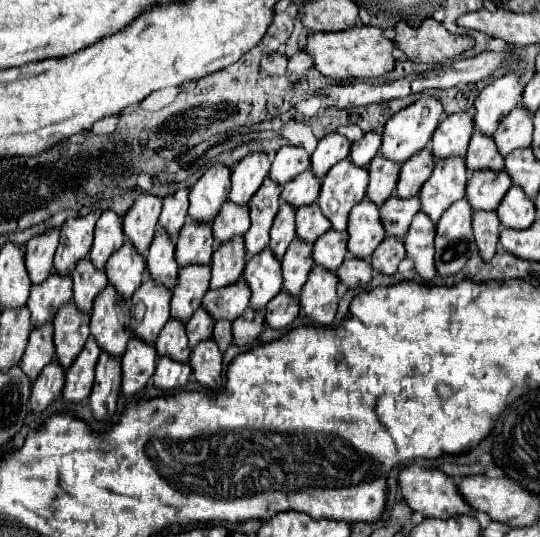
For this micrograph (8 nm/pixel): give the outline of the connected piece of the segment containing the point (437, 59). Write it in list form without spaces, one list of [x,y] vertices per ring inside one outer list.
[[[426,18],[418,28],[410,28],[406,22],[394,26],[396,36],[392,42],[400,48],[410,62],[442,64],[474,46],[470,36],[450,34],[440,22]]]

